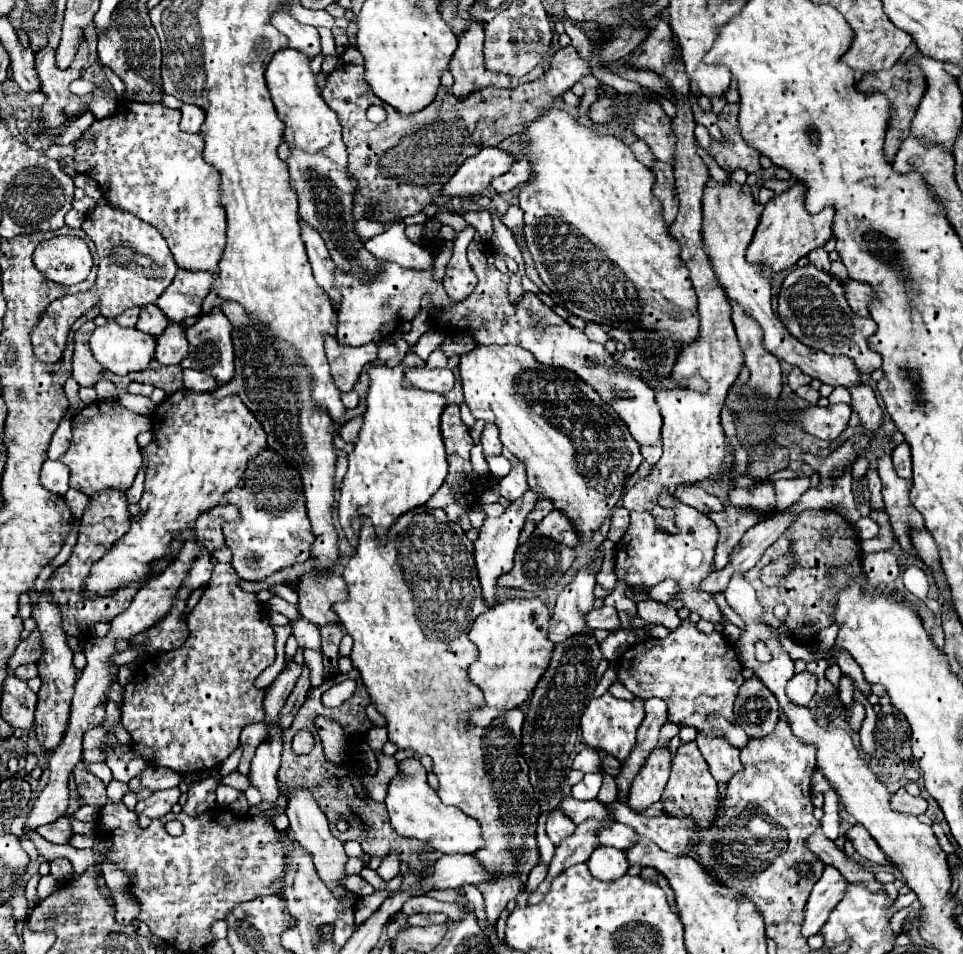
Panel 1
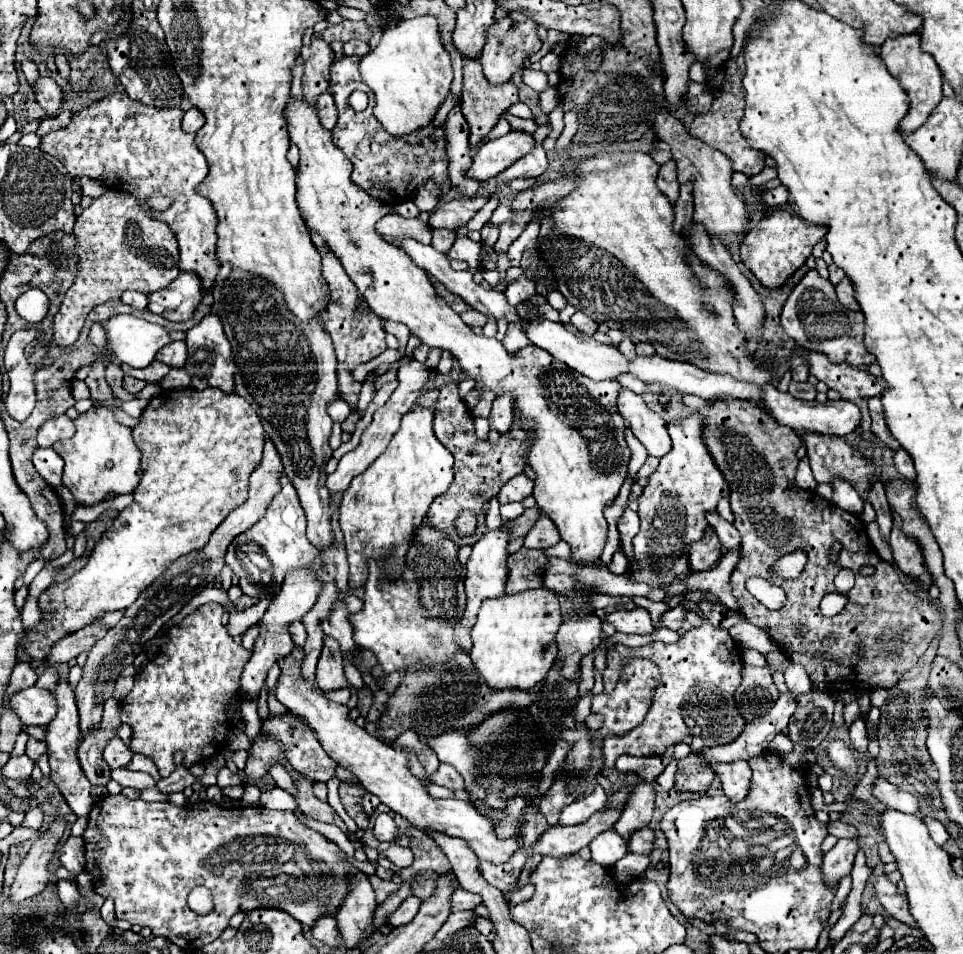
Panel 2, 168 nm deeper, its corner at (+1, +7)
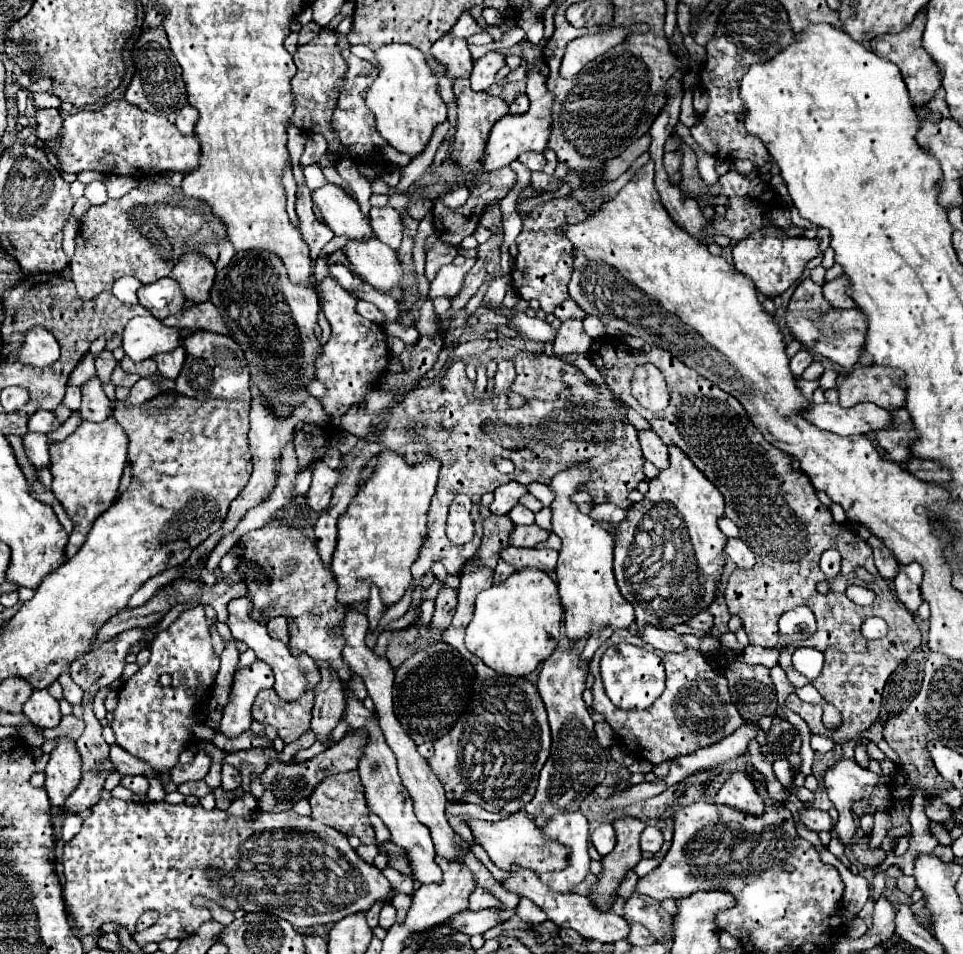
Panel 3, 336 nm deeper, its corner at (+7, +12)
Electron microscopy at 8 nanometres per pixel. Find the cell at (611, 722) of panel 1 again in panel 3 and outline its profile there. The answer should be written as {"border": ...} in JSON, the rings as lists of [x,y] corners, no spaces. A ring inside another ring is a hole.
{"border":[[[619,643],[605,651],[601,657],[601,677],[607,697],[619,709],[647,709],[649,703],[653,703],[665,689],[665,671],[661,659],[655,653],[631,643]]]}

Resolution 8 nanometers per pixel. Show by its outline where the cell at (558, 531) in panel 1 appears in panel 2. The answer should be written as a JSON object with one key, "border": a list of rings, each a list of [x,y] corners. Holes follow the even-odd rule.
{"border":[[[541,516],[535,526],[529,530],[529,534],[525,536],[525,546],[527,548],[549,548],[555,546],[561,540],[559,530],[555,528],[553,520],[549,516]]]}

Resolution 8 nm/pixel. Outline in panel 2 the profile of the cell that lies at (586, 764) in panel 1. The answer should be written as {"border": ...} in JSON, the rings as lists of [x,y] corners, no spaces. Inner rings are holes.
{"border":[[[701,616],[701,626],[687,630],[679,642],[663,644],[653,642],[641,648],[629,648],[615,644],[607,652],[607,670],[603,672],[605,692],[611,684],[619,682],[629,658],[647,658],[657,664],[661,680],[653,694],[653,704],[645,720],[623,736],[603,738],[603,766],[613,768],[621,754],[633,756],[659,756],[669,744],[687,742],[691,750],[701,750],[707,746],[723,746],[739,736],[745,726],[743,716],[735,708],[733,692],[741,684],[741,646],[733,642],[727,630],[715,628],[705,616]]]}

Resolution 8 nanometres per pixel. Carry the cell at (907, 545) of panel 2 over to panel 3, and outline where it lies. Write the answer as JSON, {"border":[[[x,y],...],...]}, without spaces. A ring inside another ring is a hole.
{"border":[[[911,563],[911,565],[899,565],[899,575],[895,577],[895,593],[899,597],[899,601],[911,611],[917,613],[919,605],[921,605],[921,577],[923,577],[923,569],[919,563]]]}

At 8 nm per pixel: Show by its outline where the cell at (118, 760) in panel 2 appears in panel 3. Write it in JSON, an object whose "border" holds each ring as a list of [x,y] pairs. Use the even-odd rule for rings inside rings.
{"border":[[[117,745],[111,747],[111,761],[113,761],[115,769],[117,769],[121,775],[145,775],[145,777],[155,775],[157,779],[161,779],[161,777],[149,767],[149,763],[137,759],[137,757],[133,757],[133,755],[129,755],[125,749],[121,749],[121,747],[117,747]]]}

